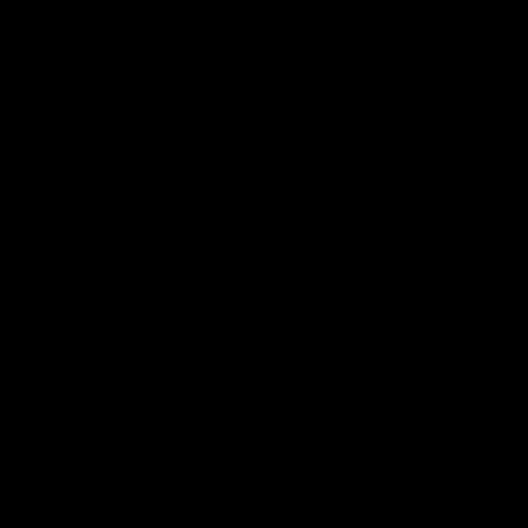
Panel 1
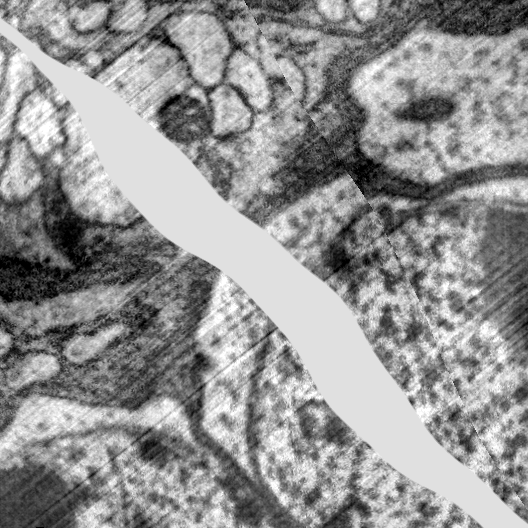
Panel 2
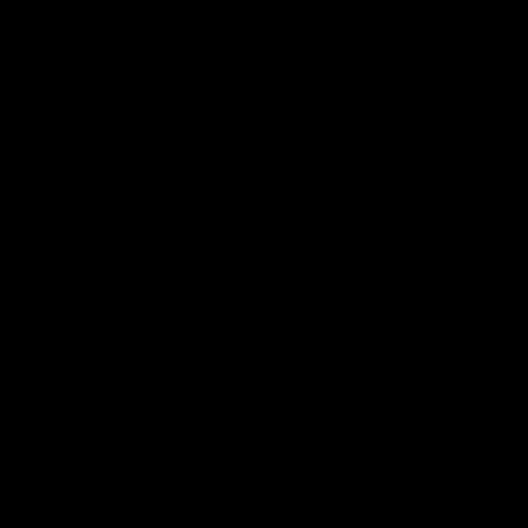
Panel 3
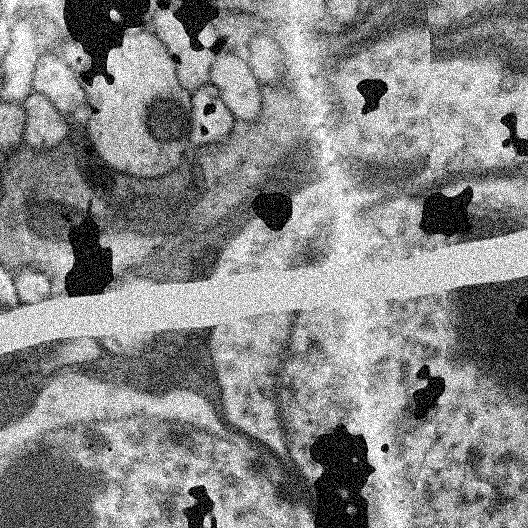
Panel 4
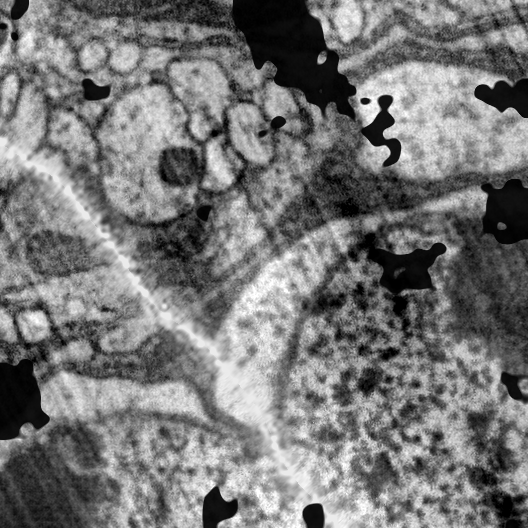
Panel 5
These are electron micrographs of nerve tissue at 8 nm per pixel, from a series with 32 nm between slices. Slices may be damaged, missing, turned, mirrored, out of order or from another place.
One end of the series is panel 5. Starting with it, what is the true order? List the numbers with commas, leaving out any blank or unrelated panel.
5, 4, 2

